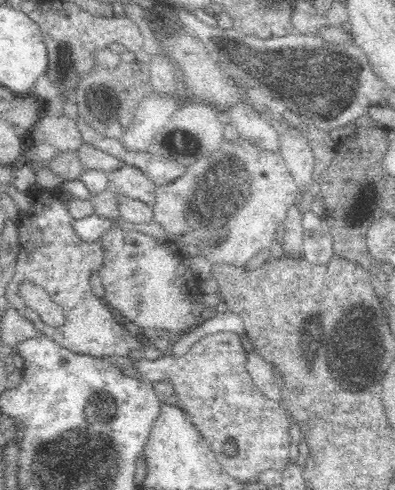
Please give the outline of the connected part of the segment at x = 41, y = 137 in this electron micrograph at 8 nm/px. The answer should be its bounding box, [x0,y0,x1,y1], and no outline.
[30,112,82,152]

